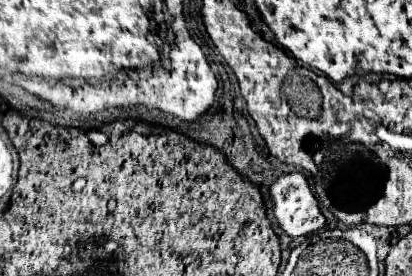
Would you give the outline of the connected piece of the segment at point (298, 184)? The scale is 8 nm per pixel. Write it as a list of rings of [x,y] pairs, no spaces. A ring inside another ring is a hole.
[[[284,174],[274,180],[268,190],[274,202],[274,216],[290,238],[306,236],[324,226],[326,218],[320,212],[318,200],[314,198],[304,174]]]

